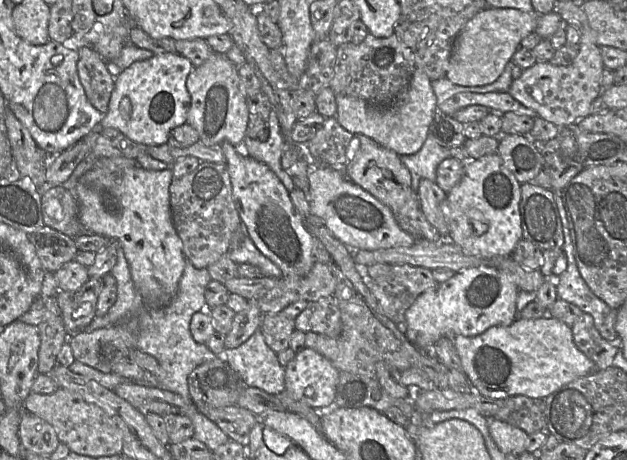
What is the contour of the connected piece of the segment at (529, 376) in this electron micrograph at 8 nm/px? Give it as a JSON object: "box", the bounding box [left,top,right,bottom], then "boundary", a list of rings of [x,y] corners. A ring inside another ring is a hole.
{"box":[452,315,595,399],"boundary":[[[548,315],[538,319],[517,317],[509,326],[494,326],[477,336],[457,335],[452,340],[463,370],[474,389],[494,399],[518,395],[545,399],[564,385],[595,371],[594,363],[574,343],[571,327]]]}

